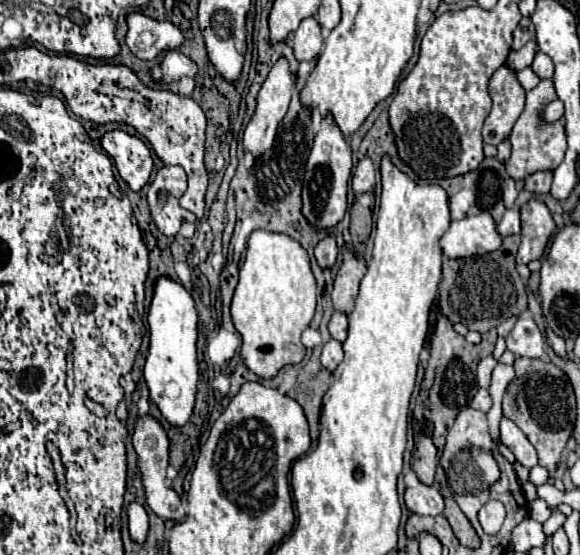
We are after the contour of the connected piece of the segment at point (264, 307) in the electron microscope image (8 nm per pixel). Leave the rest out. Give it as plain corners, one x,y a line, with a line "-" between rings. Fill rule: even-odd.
253,231
231,303
233,323
243,339
245,365
255,375
271,379
285,365
301,363
305,357
301,333
309,327
315,307
315,275
303,245
285,233

